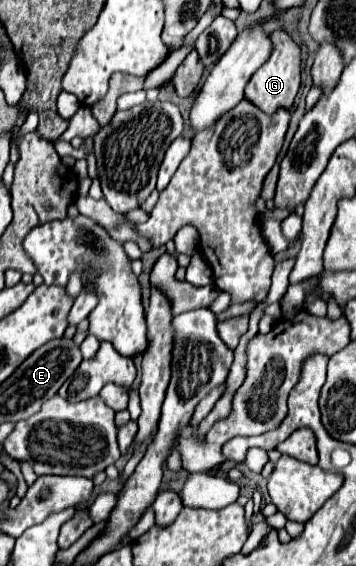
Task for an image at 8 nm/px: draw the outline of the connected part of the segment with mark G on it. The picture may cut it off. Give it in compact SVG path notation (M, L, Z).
M279 30L271 34L271 42L273 42L273 54L271 54L269 62L265 62L251 76L251 80L245 88L245 100L255 104L265 114L273 114L279 108L289 110L293 106L295 96L299 92L299 86L301 86L301 50L299 50L299 46L291 40L289 34L279 32Z

